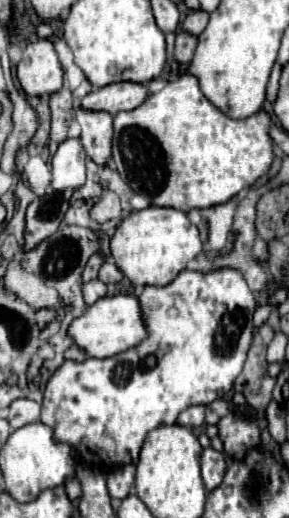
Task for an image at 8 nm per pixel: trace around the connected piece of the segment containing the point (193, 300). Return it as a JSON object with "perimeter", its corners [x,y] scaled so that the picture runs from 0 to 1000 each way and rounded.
{"perimeter":[[[768,517],[768,521],[727,525],[727,529],[630,521],[574,552],[505,552],[498,564],[491,564],[491,571],[478,579],[484,579],[484,591],[491,591],[491,602],[498,602],[498,614],[505,614],[505,629],[512,629],[512,653],[498,660],[484,660],[478,668],[464,668],[464,672],[450,672],[450,676],[436,676],[422,683],[401,683],[388,691],[298,691],[291,699],[221,695],[187,714],[187,722],[166,730],[166,737],[152,745],[152,772],[145,772],[152,799],[138,799],[138,815],[166,819],[187,830],[187,849],[194,853],[242,857],[263,869],[270,888],[277,892],[298,892],[298,896],[318,896],[318,900],[332,896],[332,900],[388,903],[388,896],[394,900],[429,900],[429,896],[471,892],[478,888],[478,876],[484,876],[484,865],[491,865],[491,853],[498,853],[498,842],[519,830],[533,830],[533,826],[547,826],[561,819],[602,819],[609,807],[616,807],[616,799],[630,792],[644,792],[651,784],[671,784],[671,780],[727,780],[747,768],[782,764],[803,753],[803,741],[810,741],[817,726],[837,718],[837,707],[844,707],[844,695],[851,695],[851,680],[858,680],[865,660],[872,660],[872,606],[886,598],[886,579],[879,579],[879,568],[865,564],[851,541],[837,537],[837,529],[824,521]]]}

